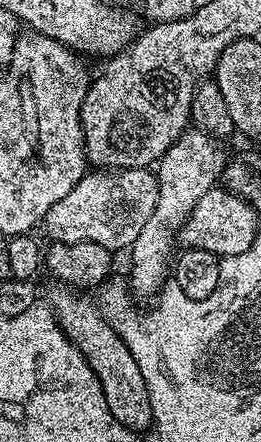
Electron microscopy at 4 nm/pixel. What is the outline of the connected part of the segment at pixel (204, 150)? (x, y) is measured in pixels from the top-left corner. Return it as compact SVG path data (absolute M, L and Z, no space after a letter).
M189 128L155 166L156 182L160 188L158 203L154 207L154 215L150 215L146 227L142 227L138 239L134 239L130 247L130 254L132 253L130 289L137 298L140 296L152 299L159 294L166 281L164 276L167 273L169 276L170 273L170 262L174 257L172 248L177 248L181 226L194 209L194 203L198 203L198 199L202 199L206 191L217 188L226 164L226 156L224 157L223 151L216 145L219 145L217 138L203 133L198 128Z

